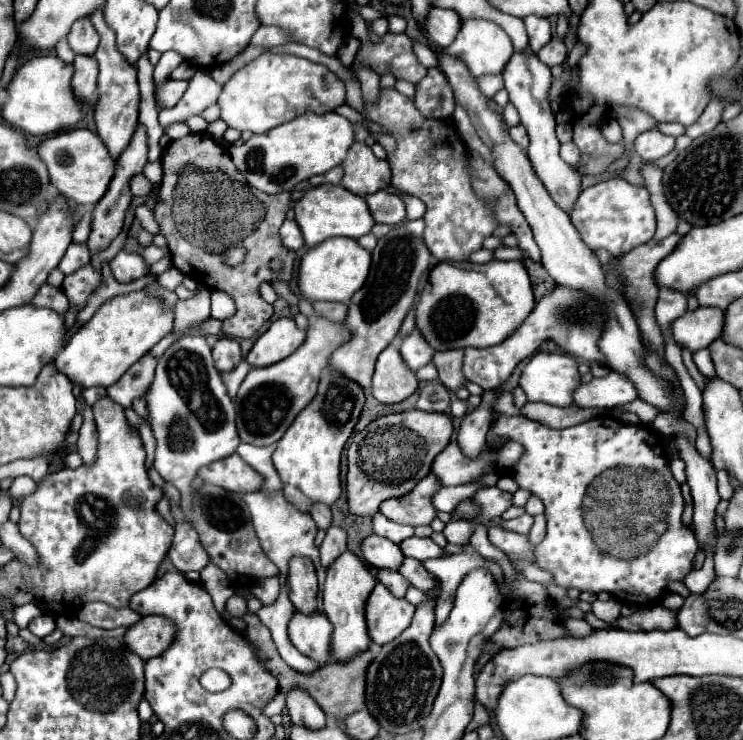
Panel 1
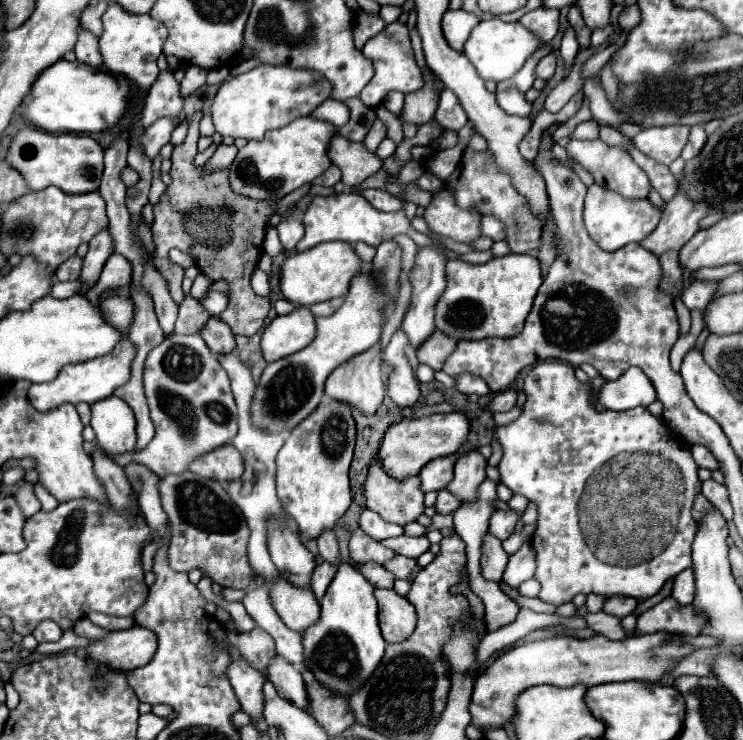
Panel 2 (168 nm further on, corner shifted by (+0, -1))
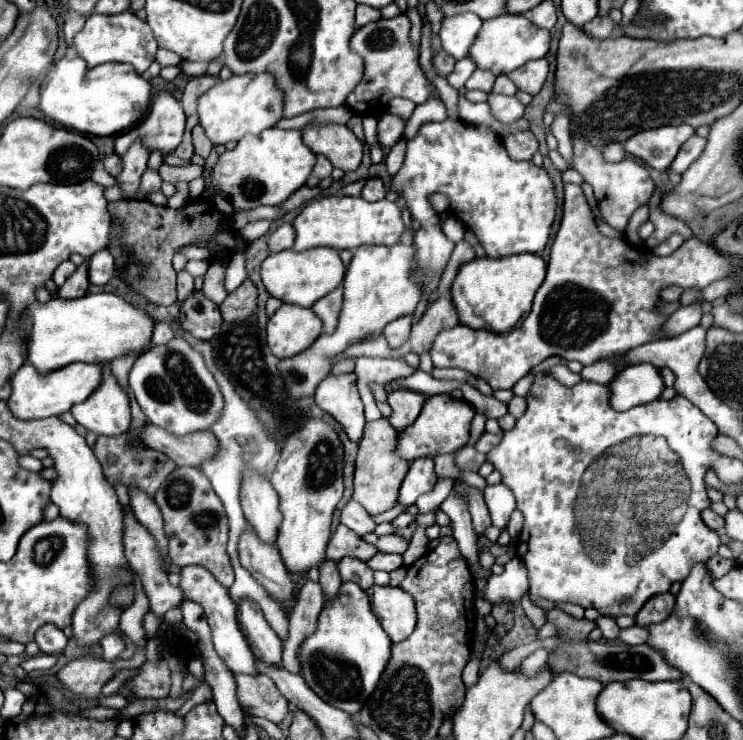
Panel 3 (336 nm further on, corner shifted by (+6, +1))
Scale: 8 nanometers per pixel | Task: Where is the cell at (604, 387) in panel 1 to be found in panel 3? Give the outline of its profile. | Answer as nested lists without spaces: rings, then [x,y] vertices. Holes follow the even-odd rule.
[[[638,364],[622,370],[614,382],[610,382],[612,406],[616,410],[630,410],[640,404],[650,404],[660,398],[664,380],[660,368],[654,364]]]

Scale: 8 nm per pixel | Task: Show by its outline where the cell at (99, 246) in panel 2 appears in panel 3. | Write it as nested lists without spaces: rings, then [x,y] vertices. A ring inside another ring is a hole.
[[[86,262],[78,266],[78,270],[64,282],[64,286],[58,290],[58,296],[62,300],[74,300],[82,298],[88,290],[88,276],[86,276]]]

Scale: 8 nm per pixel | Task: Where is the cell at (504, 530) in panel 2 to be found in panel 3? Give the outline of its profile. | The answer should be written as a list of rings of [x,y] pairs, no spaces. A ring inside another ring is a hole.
[[[488,484],[484,488],[484,498],[486,498],[488,510],[490,510],[492,524],[496,528],[504,530],[508,520],[510,520],[510,514],[516,510],[516,502],[514,502],[510,488],[506,488],[504,484],[496,484],[496,486]]]

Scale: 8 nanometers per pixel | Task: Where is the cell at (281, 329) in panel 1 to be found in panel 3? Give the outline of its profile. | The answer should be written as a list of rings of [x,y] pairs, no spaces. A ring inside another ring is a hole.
[[[282,304],[276,314],[268,320],[268,344],[274,356],[292,358],[314,344],[322,334],[322,320],[312,308]]]

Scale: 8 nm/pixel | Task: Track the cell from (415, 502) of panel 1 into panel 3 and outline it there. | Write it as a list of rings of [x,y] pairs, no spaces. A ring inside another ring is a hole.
[[[388,420],[366,422],[364,436],[360,440],[358,456],[356,456],[352,498],[360,502],[368,510],[368,514],[382,514],[396,504],[398,488],[410,468],[410,464],[396,454],[396,444],[398,444],[398,432],[388,424]]]

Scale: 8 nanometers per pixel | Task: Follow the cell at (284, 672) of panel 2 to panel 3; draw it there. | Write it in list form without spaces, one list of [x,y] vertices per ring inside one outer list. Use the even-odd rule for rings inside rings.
[[[240,600],[238,602],[238,622],[244,638],[248,640],[252,652],[256,658],[266,662],[280,664],[282,658],[282,642],[276,636],[276,632],[270,628],[270,624],[264,620],[262,610],[252,600]]]

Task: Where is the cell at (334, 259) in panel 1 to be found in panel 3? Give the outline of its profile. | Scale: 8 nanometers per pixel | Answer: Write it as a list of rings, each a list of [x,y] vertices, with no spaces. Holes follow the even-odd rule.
[[[312,248],[306,252],[296,252],[296,250],[282,250],[276,254],[270,254],[262,262],[262,282],[264,288],[268,290],[270,296],[282,300],[282,302],[292,302],[298,306],[312,306],[316,300],[324,298],[332,288],[336,288],[342,278],[344,278],[344,264],[338,256],[338,250],[332,248]]]

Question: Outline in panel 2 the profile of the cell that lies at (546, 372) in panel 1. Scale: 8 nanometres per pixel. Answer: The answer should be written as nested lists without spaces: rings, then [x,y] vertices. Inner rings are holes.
[[[538,362],[538,364],[536,364],[536,366],[534,366],[534,368],[532,368],[532,370],[530,370],[530,372],[528,372],[528,374],[526,374],[526,378],[524,378],[524,392],[526,392],[526,404],[524,404],[524,412],[522,412],[522,416],[520,416],[520,418],[518,418],[518,420],[514,420],[514,422],[510,422],[510,424],[506,424],[506,426],[496,426],[496,428],[494,428],[494,436],[496,436],[496,440],[498,440],[498,442],[500,442],[500,446],[502,446],[502,452],[504,452],[504,456],[502,456],[502,460],[500,460],[500,464],[498,464],[498,470],[500,470],[500,476],[502,476],[502,484],[506,484],[506,486],[508,486],[508,488],[510,488],[510,490],[512,490],[512,492],[514,492],[514,494],[522,494],[522,496],[526,496],[526,498],[528,498],[528,500],[532,500],[532,502],[536,502],[536,504],[538,504],[538,522],[536,522],[536,532],[534,532],[534,536],[532,536],[532,546],[534,546],[534,550],[536,550],[536,564],[538,564],[538,568],[536,568],[536,574],[534,574],[534,578],[536,578],[536,580],[538,580],[538,582],[540,582],[540,584],[542,584],[542,590],[540,590],[540,596],[538,596],[538,598],[540,598],[540,600],[544,600],[544,602],[550,602],[550,604],[556,604],[556,606],[560,606],[560,604],[564,604],[564,602],[570,602],[570,600],[572,600],[572,598],[574,598],[574,596],[576,596],[576,594],[580,594],[580,592],[582,592],[582,594],[592,594],[592,592],[594,592],[594,594],[604,594],[604,596],[632,596],[632,598],[650,598],[650,596],[654,596],[654,594],[656,594],[656,592],[660,592],[660,588],[662,588],[662,586],[664,586],[664,582],[666,582],[666,580],[668,580],[668,578],[674,578],[674,576],[676,576],[676,574],[680,574],[680,572],[682,572],[682,570],[686,570],[686,568],[690,568],[690,566],[692,566],[692,556],[690,556],[690,546],[692,546],[692,540],[694,540],[694,534],[696,534],[696,520],[692,520],[692,514],[690,514],[690,512],[692,512],[692,498],[694,498],[694,496],[696,496],[696,494],[698,494],[698,492],[700,492],[700,480],[698,480],[698,476],[696,476],[696,470],[698,470],[698,466],[696,466],[696,464],[694,464],[694,460],[692,460],[692,454],[690,454],[690,446],[688,446],[688,444],[682,444],[682,442],[680,442],[680,438],[676,438],[676,436],[674,436],[674,434],[668,434],[668,428],[666,428],[666,426],[664,426],[664,422],[662,422],[662,420],[660,420],[660,418],[656,418],[656,416],[652,416],[652,414],[650,414],[650,412],[648,412],[648,410],[646,410],[646,408],[632,408],[632,410],[624,410],[624,412],[612,412],[612,410],[606,410],[606,412],[598,412],[598,410],[594,410],[594,408],[592,408],[592,406],[590,406],[590,402],[588,402],[588,390],[590,390],[590,384],[584,384],[584,382],[580,382],[580,380],[578,380],[578,378],[576,378],[576,376],[574,376],[574,368],[572,368],[572,366],[570,366],[570,364],[566,364],[566,362]],[[636,452],[638,452],[638,454],[642,454],[642,456],[638,456],[638,458],[628,458],[628,460],[626,460],[626,458],[624,458],[624,456],[628,456],[628,454],[636,454]],[[620,454],[624,454],[624,456],[622,456],[622,460],[624,460],[624,462],[628,462],[628,464],[622,464],[622,472],[624,472],[624,476],[626,476],[626,478],[624,478],[624,480],[630,480],[630,482],[634,482],[634,488],[632,488],[632,490],[634,490],[634,498],[632,498],[632,490],[630,490],[630,494],[624,494],[624,496],[626,496],[626,498],[622,498],[622,500],[620,500],[620,502],[618,502],[618,506],[616,506],[616,514],[614,514],[614,518],[612,518],[612,524],[604,524],[604,522],[602,522],[602,524],[598,524],[598,522],[594,522],[594,528],[592,528],[592,530],[588,530],[588,532],[586,532],[586,530],[582,530],[582,526],[580,526],[580,516],[578,516],[578,502],[580,502],[580,496],[582,496],[582,492],[584,492],[584,488],[586,488],[586,482],[588,482],[588,478],[590,478],[590,476],[592,476],[592,474],[594,474],[594,472],[596,472],[596,470],[598,470],[598,468],[602,468],[602,466],[604,466],[604,464],[606,464],[606,462],[610,462],[610,460],[612,460],[612,458],[616,458],[616,456],[620,456]],[[644,486],[648,486],[648,492],[650,492],[650,494],[648,494],[648,498],[636,498],[636,494],[642,494],[642,488],[644,488]]]

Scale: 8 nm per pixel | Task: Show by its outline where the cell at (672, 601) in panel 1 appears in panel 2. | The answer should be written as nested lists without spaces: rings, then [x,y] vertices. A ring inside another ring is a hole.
[[[686,568],[684,572],[680,572],[674,580],[674,588],[672,588],[672,598],[686,606],[686,604],[692,604],[694,600],[694,570],[692,568]]]

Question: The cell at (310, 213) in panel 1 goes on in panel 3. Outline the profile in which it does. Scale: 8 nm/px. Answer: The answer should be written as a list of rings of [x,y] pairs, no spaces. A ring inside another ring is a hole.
[[[324,196],[310,200],[304,210],[294,220],[296,242],[294,250],[310,250],[318,246],[336,250],[354,250],[358,246],[394,246],[400,242],[404,232],[404,222],[396,202],[380,200],[366,202],[360,196]]]

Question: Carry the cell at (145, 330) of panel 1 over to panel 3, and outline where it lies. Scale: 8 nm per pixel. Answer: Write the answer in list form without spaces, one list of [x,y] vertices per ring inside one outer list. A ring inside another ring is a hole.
[[[26,362],[12,376],[12,394],[8,398],[8,408],[20,420],[60,416],[62,412],[68,412],[74,404],[88,398],[90,392],[94,392],[94,386],[100,384],[100,372],[102,372],[100,364],[74,362],[74,364],[64,366],[64,368],[58,368],[56,372],[40,374],[32,364]]]

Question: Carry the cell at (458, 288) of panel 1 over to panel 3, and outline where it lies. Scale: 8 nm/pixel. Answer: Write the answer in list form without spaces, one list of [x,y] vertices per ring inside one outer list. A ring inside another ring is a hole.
[[[514,254],[506,258],[474,258],[460,266],[452,284],[452,300],[460,322],[472,328],[488,328],[492,332],[512,330],[518,320],[530,312],[536,290],[546,278],[546,262],[538,254]]]

